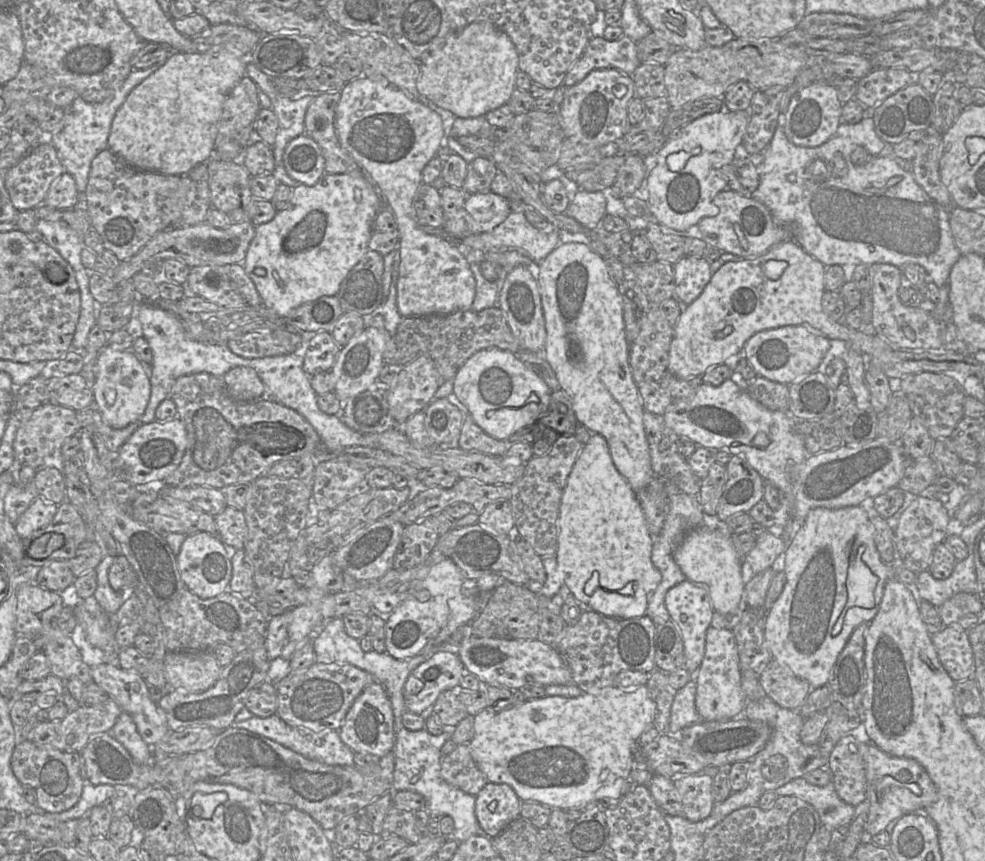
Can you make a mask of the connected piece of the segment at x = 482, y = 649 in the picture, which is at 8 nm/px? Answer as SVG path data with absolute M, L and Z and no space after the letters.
M467 635L457 646L456 652L466 673L474 674L487 685L501 686L515 691L529 685L549 686L572 683L571 672L556 647L539 639L478 638Z

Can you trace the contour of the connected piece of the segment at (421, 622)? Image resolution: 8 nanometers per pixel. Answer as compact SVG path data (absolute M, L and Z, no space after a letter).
M444 559L431 567L426 578L413 581L409 589L427 590L430 599L421 602L416 598L402 601L390 614L385 624L386 652L396 659L407 659L422 653L447 623L452 611L452 600L462 592L464 576L451 559Z

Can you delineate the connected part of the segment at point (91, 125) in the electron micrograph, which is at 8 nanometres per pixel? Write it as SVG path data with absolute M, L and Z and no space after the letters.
M160 61L153 66L132 70L120 87L103 102L88 103L81 97L77 97L68 109L65 110L64 127L62 130L47 135L47 140L55 147L59 160L65 169L75 180L79 192L80 205L84 207L84 192L87 187L92 160L101 151L108 149L108 137L112 121L116 112L126 100L130 92L144 79L157 71L166 61Z

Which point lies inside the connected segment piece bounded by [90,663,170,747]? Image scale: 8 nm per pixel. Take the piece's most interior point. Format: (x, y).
(129, 690)

